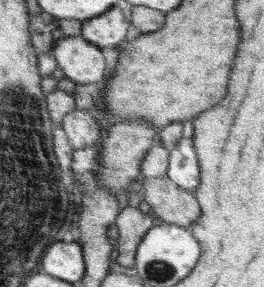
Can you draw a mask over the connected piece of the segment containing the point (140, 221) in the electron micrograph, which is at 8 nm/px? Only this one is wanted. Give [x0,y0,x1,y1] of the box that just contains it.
[116,205,154,269]

